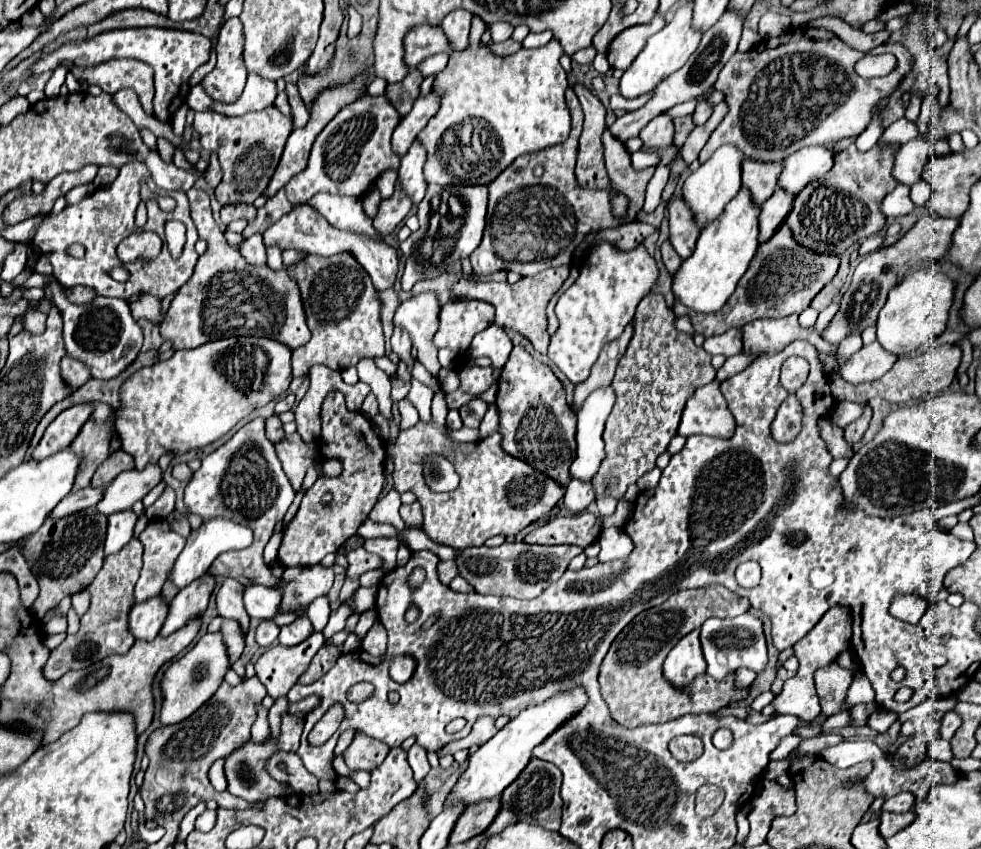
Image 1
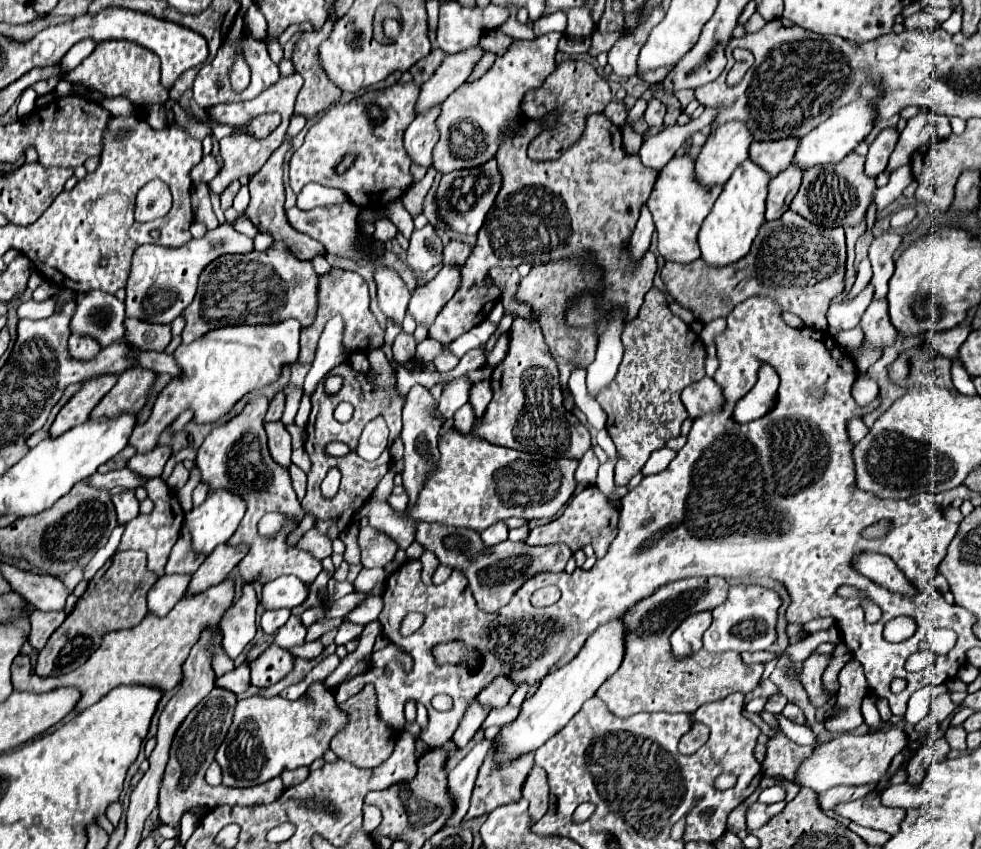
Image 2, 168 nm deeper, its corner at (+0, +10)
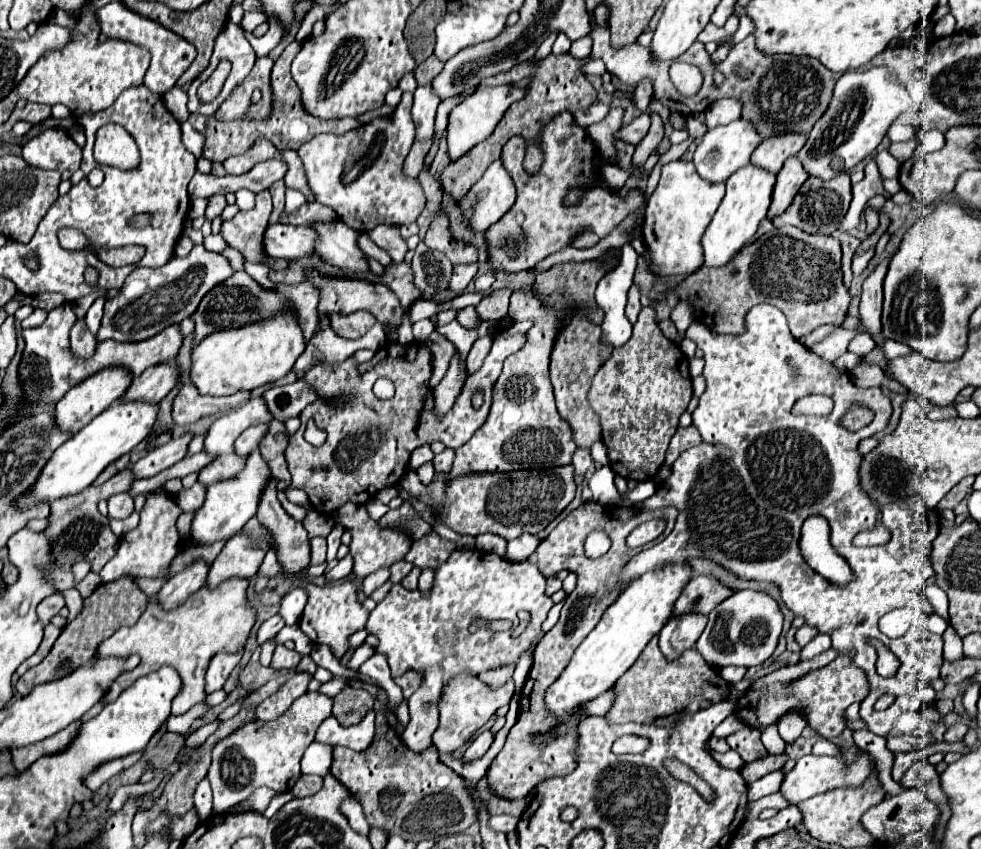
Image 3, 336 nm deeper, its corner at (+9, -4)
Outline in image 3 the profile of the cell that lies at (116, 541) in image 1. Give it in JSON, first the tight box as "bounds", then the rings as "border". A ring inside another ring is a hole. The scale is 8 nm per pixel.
{"bounds":[109,493,133,519],"border":[[[117,493],[109,497],[109,517],[111,519],[125,519],[133,513],[133,497],[129,493]]]}

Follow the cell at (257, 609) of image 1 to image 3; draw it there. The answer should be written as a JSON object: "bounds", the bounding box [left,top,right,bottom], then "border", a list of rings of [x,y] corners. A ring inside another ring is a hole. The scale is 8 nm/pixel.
{"bounds":[279,589,307,625],"border":[[[295,589],[291,593],[287,593],[281,603],[279,603],[279,615],[283,617],[283,621],[287,625],[297,625],[299,617],[303,613],[303,607],[307,603],[307,595],[301,589]]]}

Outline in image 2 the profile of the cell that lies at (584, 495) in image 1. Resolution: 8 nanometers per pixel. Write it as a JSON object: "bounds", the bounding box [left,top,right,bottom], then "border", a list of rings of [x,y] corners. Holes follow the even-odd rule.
{"bounds":[576,449,600,487],"border":[[[588,449],[588,451],[584,453],[584,457],[580,459],[578,469],[576,469],[576,481],[578,481],[580,485],[584,485],[584,487],[594,485],[594,483],[596,483],[596,471],[598,471],[598,465],[600,465],[600,463],[598,463],[594,451]]]}

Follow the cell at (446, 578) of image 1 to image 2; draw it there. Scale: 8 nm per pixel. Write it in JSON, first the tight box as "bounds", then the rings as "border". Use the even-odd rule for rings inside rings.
{"bounds":[420,551,438,585],"border":[[[424,551],[422,557],[420,557],[420,563],[422,563],[422,581],[426,585],[432,583],[432,575],[434,575],[434,569],[438,567],[438,559],[434,557],[432,551]]]}

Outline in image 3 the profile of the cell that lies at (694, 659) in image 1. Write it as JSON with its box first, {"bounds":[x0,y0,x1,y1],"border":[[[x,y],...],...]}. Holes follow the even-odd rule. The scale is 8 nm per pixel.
{"bounds":[659,615,705,661],"border":[[[681,615],[667,621],[667,625],[659,633],[659,649],[665,659],[675,661],[683,653],[683,649],[695,647],[695,641],[703,633],[705,625],[705,615]]]}

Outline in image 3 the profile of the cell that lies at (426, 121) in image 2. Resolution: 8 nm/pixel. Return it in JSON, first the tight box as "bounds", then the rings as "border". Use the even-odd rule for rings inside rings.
{"bounds":[413,85,439,141],"border":[[[429,85],[417,87],[415,103],[413,103],[413,123],[417,127],[415,141],[427,141],[433,137],[433,121],[435,121],[437,105],[439,99]]]}

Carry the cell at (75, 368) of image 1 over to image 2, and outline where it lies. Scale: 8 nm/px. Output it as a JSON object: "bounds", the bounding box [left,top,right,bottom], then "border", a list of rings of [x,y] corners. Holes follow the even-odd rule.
{"bounds":[68,335,100,359],"border":[[[70,335],[68,349],[70,355],[76,359],[92,359],[100,351],[98,341],[94,341],[92,337],[74,337],[74,335]]]}

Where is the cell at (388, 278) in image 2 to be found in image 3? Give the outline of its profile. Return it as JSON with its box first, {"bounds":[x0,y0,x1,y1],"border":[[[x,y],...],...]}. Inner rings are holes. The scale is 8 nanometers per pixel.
{"bounds":[313,219,369,273],"border":[[[335,219],[333,223],[313,223],[315,231],[319,231],[317,253],[321,259],[333,267],[341,267],[351,273],[369,273],[367,255],[361,251],[357,239],[361,233],[351,229],[349,225]]]}

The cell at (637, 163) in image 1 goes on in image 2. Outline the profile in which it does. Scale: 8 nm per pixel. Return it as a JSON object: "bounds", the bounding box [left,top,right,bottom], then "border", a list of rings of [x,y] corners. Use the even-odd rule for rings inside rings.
{"bounds":[638,107,716,171],"border":[[[706,107],[704,113],[702,113],[698,119],[690,121],[688,125],[684,125],[684,127],[678,127],[678,125],[666,127],[666,129],[660,131],[658,135],[648,137],[648,139],[644,141],[640,153],[638,153],[640,159],[642,159],[642,163],[644,163],[646,167],[652,167],[652,169],[658,169],[658,171],[660,171],[660,169],[676,155],[676,151],[680,149],[680,145],[682,145],[688,137],[692,137],[694,131],[700,131],[702,127],[710,125],[710,123],[714,121],[714,117],[716,117],[716,109]]]}

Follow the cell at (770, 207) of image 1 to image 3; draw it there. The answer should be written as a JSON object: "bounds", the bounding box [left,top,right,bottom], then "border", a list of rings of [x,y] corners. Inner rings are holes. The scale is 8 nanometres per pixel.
{"bounds":[767,157,809,221],"border":[[[791,157],[789,161],[785,161],[783,169],[777,173],[777,183],[775,183],[771,205],[769,205],[769,211],[767,211],[769,221],[777,215],[781,215],[791,205],[793,197],[797,195],[799,187],[805,183],[807,177],[809,175],[805,173],[805,169],[801,167],[797,157]]]}

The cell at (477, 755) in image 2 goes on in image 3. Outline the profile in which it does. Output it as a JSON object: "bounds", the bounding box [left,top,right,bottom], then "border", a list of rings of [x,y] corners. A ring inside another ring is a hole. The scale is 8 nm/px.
{"bounds":[461,731,495,763],"border":[[[483,731],[483,733],[479,733],[479,735],[473,739],[473,743],[467,747],[467,751],[463,753],[461,761],[463,761],[463,763],[471,763],[471,761],[481,759],[481,757],[487,753],[487,749],[491,747],[493,739],[495,739],[495,735],[493,735],[491,731]]]}

